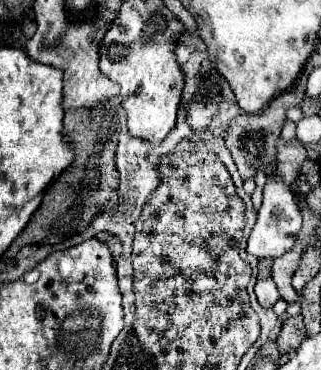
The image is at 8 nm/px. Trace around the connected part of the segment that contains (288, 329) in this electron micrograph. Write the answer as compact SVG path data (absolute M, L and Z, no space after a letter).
M295 315L285 319L281 333L277 337L277 347L281 353L291 353L301 345L301 339L305 339L305 325L303 315Z

